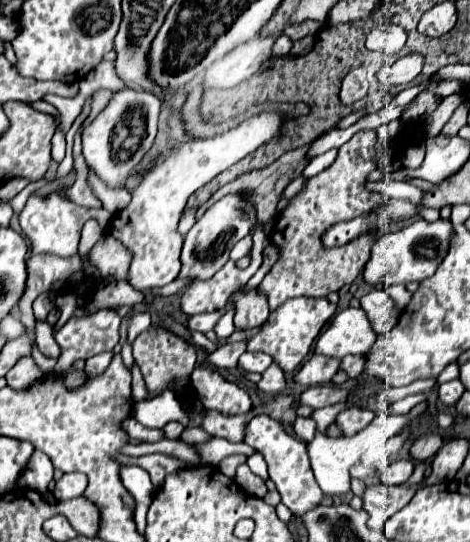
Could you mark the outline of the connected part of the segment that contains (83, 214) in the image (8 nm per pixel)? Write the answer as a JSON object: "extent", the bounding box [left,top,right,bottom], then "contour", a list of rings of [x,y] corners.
{"extent":[20,194,110,256],"contour":[[[32,194],[20,212],[20,228],[32,242],[32,254],[54,254],[54,256],[74,256],[78,252],[78,242],[80,242],[80,230],[84,222],[88,220],[98,220],[102,226],[108,224],[110,214],[100,208],[82,208],[76,206],[58,194],[50,196],[36,196]]]}

